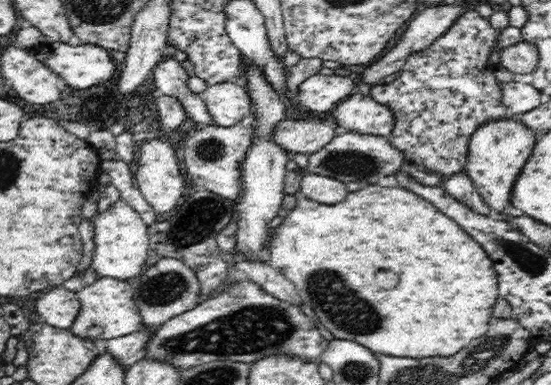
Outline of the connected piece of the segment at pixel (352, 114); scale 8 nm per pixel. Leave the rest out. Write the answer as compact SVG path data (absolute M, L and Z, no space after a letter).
M361 93L348 96L334 109L333 120L341 131L366 135L388 136L394 129L394 112L374 100L371 95Z

